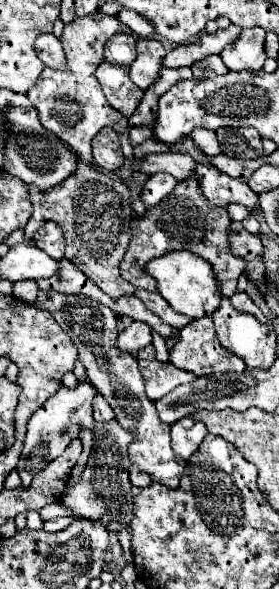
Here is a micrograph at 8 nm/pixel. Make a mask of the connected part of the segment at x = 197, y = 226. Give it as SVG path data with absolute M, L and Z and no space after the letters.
M187 177L185 181L179 181L171 193L171 197L165 199L167 203L161 203L145 213L141 219L133 219L131 227L131 241L125 251L125 257L121 261L121 275L125 281L139 289L157 291L157 281L145 273L145 265L159 255L165 255L175 249L187 249L195 255L205 257L217 273L217 281L221 285L221 293L225 297L231 297L237 289L237 279L245 271L245 259L237 259L229 253L229 225L231 219L227 214L227 207L215 207L205 201L205 195L201 193L201 185L197 183L197 177Z

